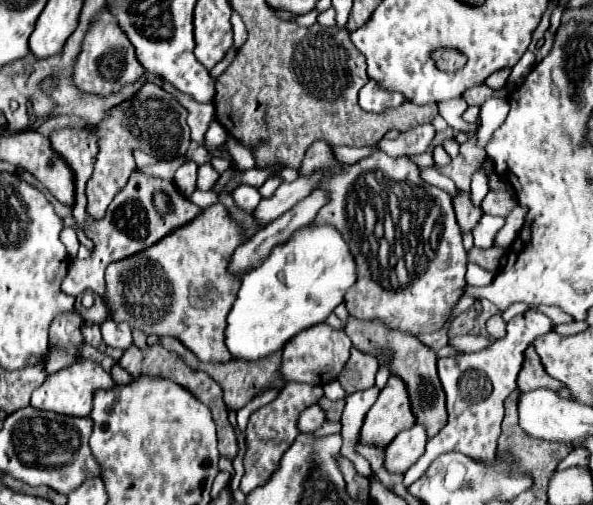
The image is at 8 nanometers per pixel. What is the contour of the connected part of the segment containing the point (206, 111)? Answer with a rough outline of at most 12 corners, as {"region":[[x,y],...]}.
{"region":[[163,88],[173,94],[189,112],[187,124],[191,138],[203,144],[209,122],[215,118],[215,106],[201,104],[193,96],[175,90]]}

